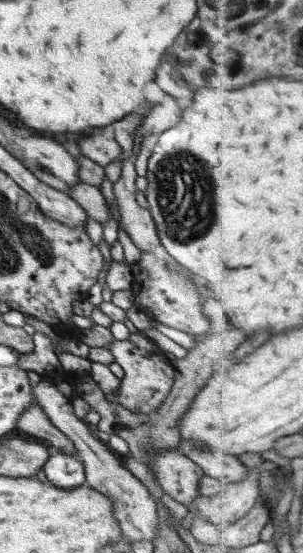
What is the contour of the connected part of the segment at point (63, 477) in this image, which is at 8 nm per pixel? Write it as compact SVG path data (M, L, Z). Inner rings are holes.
M52 451L50 457L48 457L45 465L43 466L44 473L46 473L46 479L54 485L54 487L60 487L60 489L74 489L74 487L80 487L85 484L85 467L79 457L74 455L66 455L64 451Z

